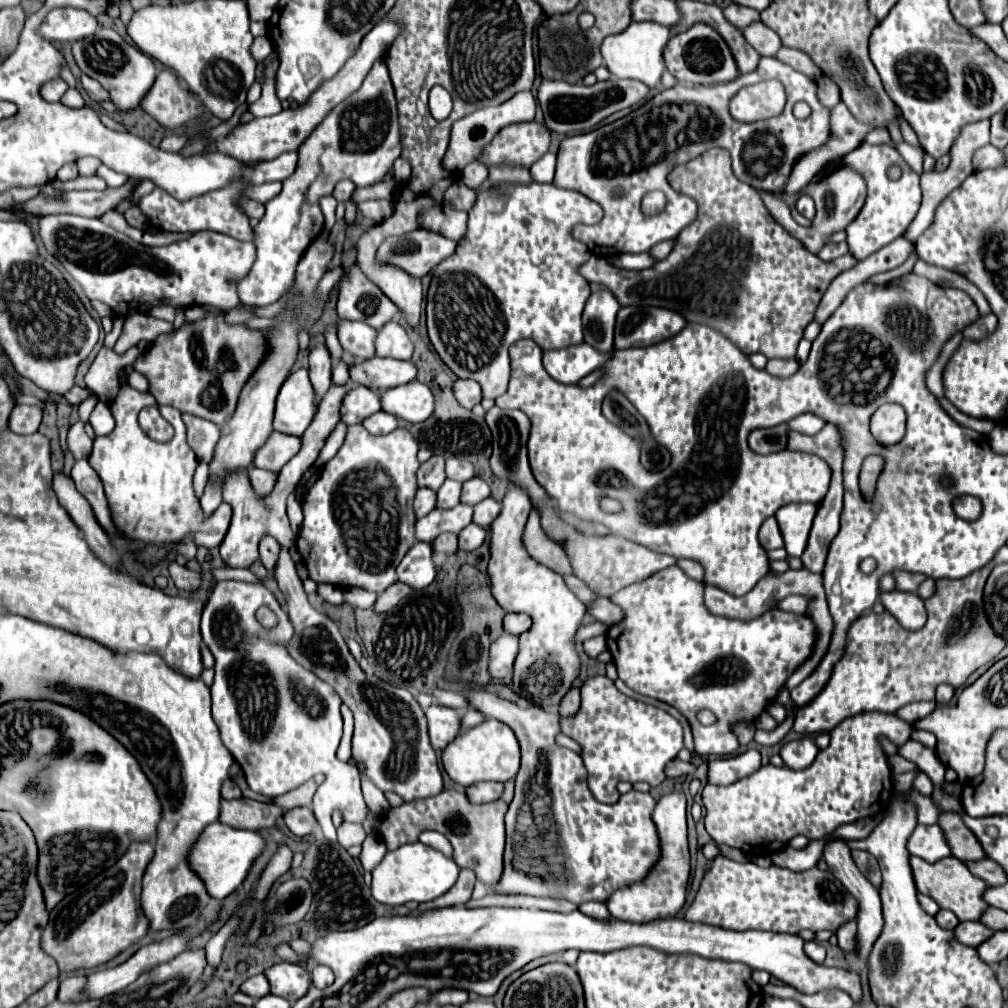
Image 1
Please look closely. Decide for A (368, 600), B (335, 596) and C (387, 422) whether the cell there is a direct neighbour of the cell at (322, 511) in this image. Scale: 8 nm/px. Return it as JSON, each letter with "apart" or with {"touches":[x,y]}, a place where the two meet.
{"A":{"touches":[368,590]},"B":{"touches":[326,583]},"C":{"touches":[376,434]}}

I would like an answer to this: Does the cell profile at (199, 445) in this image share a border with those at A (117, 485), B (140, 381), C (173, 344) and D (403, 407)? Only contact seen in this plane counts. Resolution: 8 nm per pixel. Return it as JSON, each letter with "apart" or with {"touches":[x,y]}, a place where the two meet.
{"A":{"touches":[186,439]},"B":"apart","C":{"touches":[201,417]},"D":"apart"}

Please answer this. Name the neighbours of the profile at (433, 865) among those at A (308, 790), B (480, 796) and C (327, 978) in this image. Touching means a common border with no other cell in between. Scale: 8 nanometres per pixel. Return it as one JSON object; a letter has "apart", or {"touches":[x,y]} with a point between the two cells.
{"A":"apart","B":"apart","C":"apart"}

